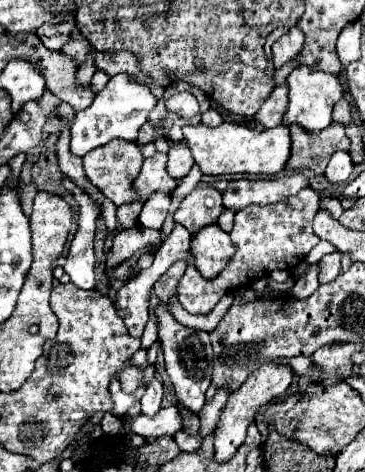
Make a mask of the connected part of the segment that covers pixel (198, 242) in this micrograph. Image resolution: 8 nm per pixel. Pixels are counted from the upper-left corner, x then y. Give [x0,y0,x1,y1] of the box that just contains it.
[191,224,237,280]

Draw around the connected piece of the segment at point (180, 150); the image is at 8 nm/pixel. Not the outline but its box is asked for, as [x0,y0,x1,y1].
[167,142,193,180]

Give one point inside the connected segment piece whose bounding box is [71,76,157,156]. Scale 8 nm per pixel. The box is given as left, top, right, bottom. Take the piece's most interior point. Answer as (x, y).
(121, 108)

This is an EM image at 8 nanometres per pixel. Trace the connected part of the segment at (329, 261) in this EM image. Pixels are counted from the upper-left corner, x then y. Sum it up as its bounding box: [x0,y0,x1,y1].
[319,252,341,284]

